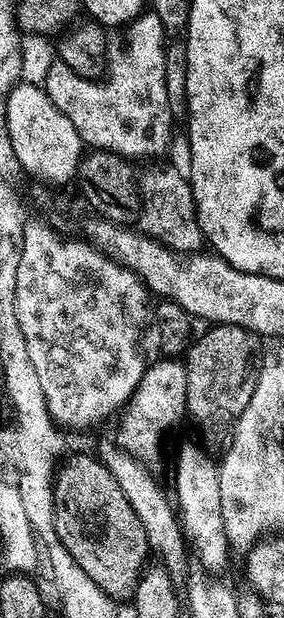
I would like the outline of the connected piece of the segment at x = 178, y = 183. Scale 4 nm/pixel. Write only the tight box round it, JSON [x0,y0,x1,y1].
[139,167,206,252]

